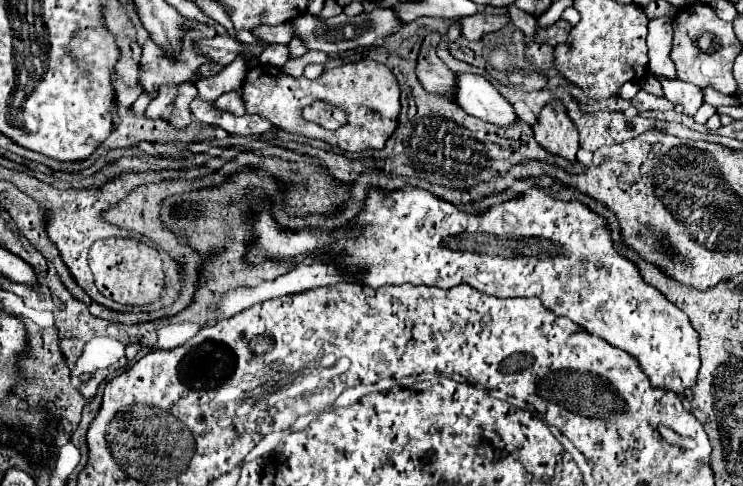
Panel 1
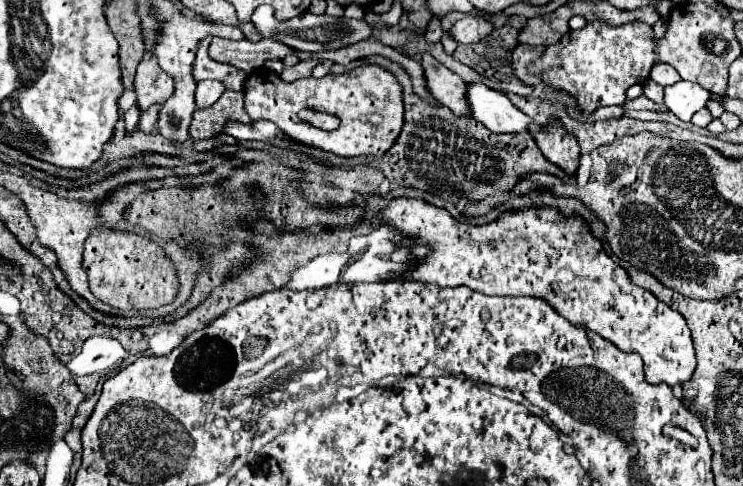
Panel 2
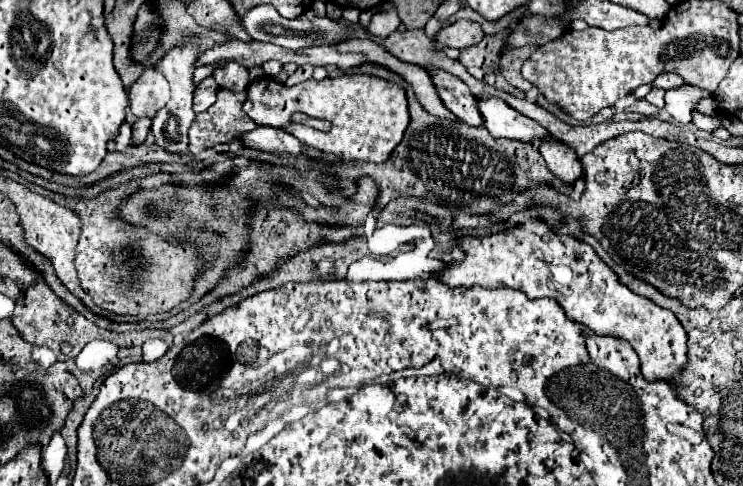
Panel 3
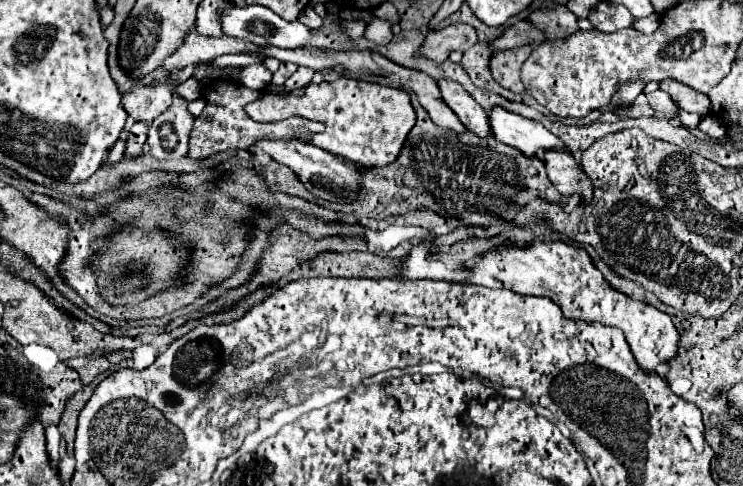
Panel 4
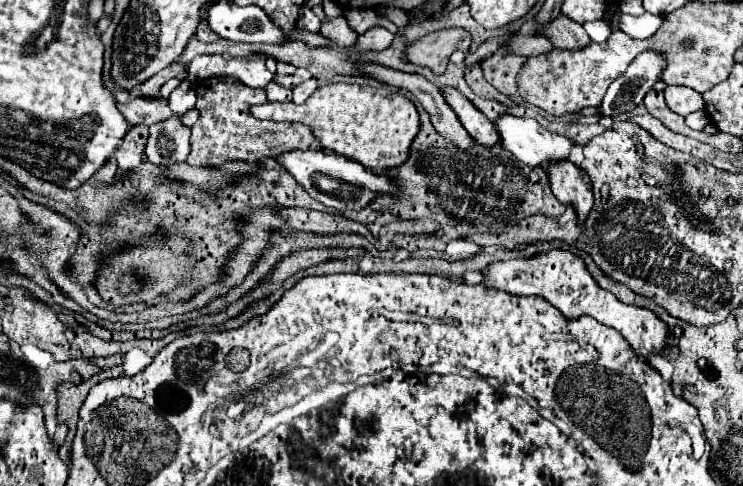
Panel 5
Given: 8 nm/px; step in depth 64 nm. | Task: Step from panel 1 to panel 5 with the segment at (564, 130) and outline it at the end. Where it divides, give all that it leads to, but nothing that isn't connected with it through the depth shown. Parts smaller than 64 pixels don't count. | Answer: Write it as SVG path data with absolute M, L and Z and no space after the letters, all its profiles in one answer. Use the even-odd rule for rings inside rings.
M568 160L552 164L548 170L550 170L548 178L554 196L558 198L558 202L572 206L576 210L578 224L584 226L584 220L588 218L594 204L592 184L588 174Z

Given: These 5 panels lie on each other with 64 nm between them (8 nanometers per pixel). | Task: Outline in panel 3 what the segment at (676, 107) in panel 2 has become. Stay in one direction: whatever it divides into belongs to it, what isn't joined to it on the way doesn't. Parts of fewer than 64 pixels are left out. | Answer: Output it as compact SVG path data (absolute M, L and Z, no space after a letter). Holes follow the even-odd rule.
M692 86L668 90L666 92L666 112L678 124L690 124L692 122L692 108L704 96L710 96L710 94L704 94L704 90L696 90Z

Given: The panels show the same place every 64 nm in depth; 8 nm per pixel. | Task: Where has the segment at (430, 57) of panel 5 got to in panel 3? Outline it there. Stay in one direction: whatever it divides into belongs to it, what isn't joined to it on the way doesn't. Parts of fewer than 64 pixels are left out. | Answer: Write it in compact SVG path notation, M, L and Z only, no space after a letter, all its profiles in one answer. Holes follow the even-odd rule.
M460 20L460 22L454 22L440 30L434 38L434 46L436 46L436 50L444 50L444 48L462 50L462 48L478 44L482 38L484 38L484 32L476 22Z

